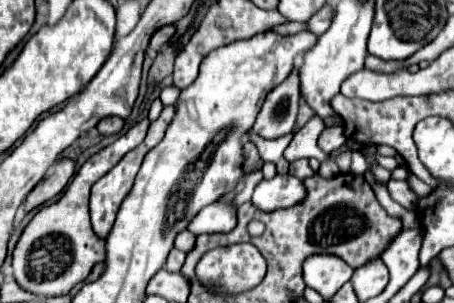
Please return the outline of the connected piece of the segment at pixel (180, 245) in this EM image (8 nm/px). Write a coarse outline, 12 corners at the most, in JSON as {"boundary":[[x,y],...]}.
{"boundary":[[188,230],[176,236],[174,246],[182,252],[192,248],[196,236]]}

